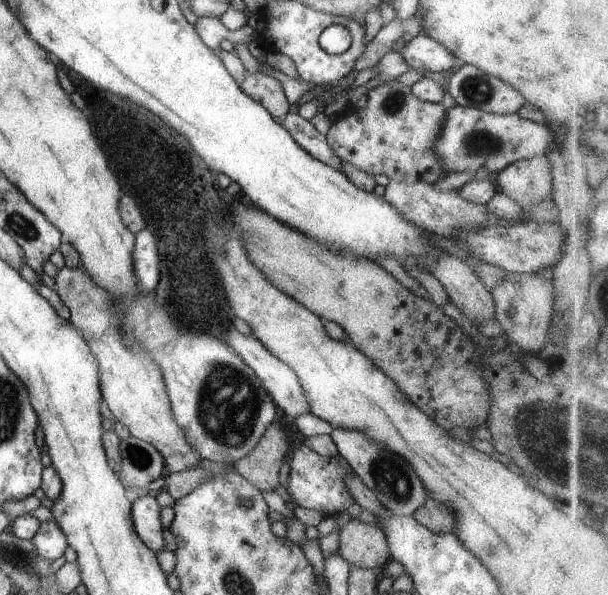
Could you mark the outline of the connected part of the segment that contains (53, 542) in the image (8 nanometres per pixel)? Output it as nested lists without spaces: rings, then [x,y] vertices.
[[[55,520],[40,522],[39,529],[31,540],[39,555],[48,559],[50,563],[61,557],[68,546],[63,530]]]

